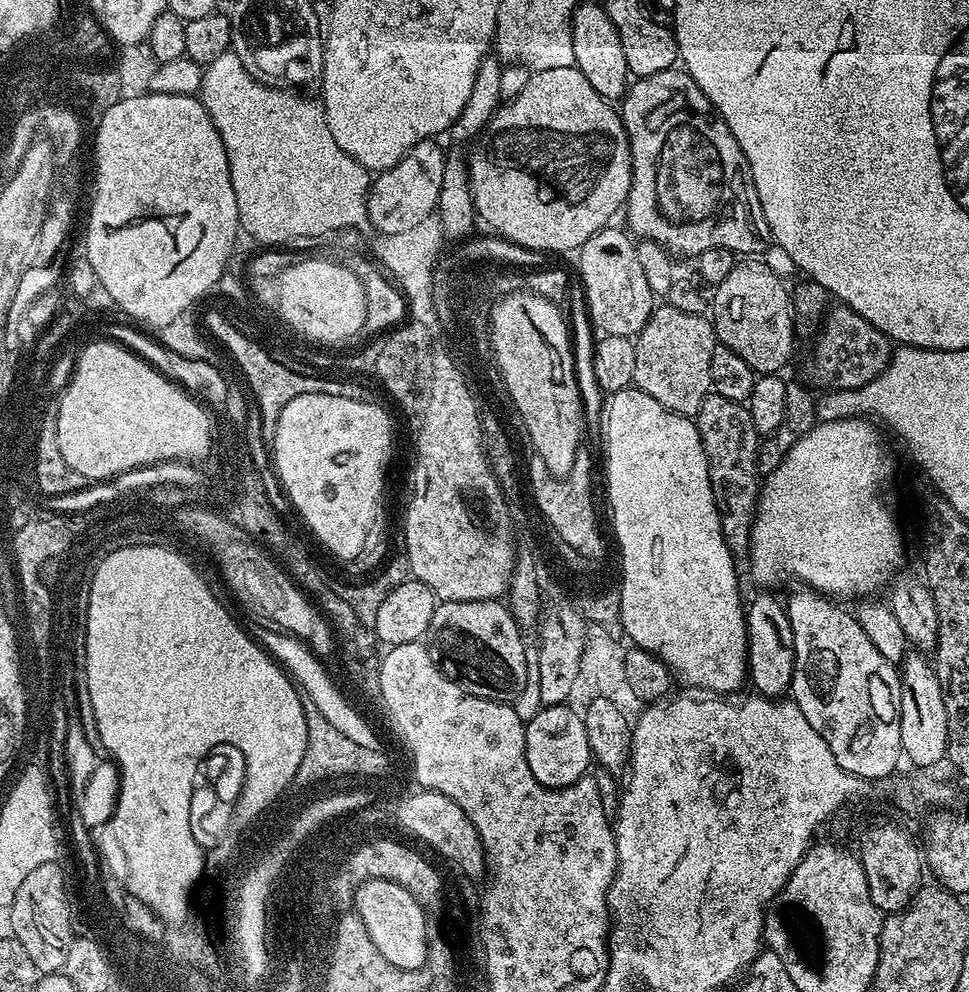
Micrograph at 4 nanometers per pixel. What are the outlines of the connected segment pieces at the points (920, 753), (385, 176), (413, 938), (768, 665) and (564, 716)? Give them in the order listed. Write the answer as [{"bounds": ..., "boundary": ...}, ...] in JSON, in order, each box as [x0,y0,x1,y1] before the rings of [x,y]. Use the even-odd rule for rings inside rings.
[{"bounds":[900,650,948,770],"boundary":[[[915,650],[902,661],[900,673],[900,751],[917,769],[928,770],[948,754],[948,719],[946,702],[933,661]]]},{"bounds":[368,138,446,235],"boundary":[[[436,138],[418,142],[418,146],[410,149],[393,168],[387,168],[371,181],[368,224],[376,227],[379,235],[404,233],[439,209],[442,174],[446,170],[446,148],[440,142]]]},{"bounds":[354,880,430,970],"boundary":[[[368,880],[355,891],[354,912],[364,923],[370,942],[374,942],[386,962],[402,970],[414,970],[427,964],[430,947],[429,917],[414,894],[410,894],[410,890],[389,880]]]},{"bounds":[746,590,794,698],"boundary":[[[764,590],[761,596],[756,596],[746,608],[748,618],[748,680],[753,684],[759,695],[769,698],[780,698],[792,687],[794,678],[794,630],[790,626],[787,607],[771,596],[771,591]]]},{"bounds":[524,704,593,788],"boundary":[[[555,704],[549,708],[541,707],[524,725],[526,738],[526,762],[530,766],[530,774],[538,778],[538,782],[547,788],[568,788],[578,782],[589,771],[588,764],[593,763],[592,751],[586,742],[586,726],[584,717],[568,708],[567,704]]]}]

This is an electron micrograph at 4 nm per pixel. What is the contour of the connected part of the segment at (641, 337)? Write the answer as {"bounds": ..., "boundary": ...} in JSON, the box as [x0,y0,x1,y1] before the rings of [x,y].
{"bounds":[633,306,718,417],"boundary":[[[669,306],[653,307],[652,317],[635,336],[633,385],[640,388],[654,402],[679,416],[695,417],[702,406],[702,398],[713,391],[710,358],[718,343],[712,321],[707,315],[686,313]]]}

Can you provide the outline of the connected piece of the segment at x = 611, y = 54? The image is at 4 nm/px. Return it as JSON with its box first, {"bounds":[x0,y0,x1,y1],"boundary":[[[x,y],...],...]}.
{"bounds":[572,3,630,101],"boundary":[[[577,3],[572,15],[572,41],[574,42],[574,58],[576,59],[574,66],[578,70],[582,70],[582,74],[586,74],[586,82],[590,82],[590,86],[594,86],[594,90],[598,90],[598,94],[603,96],[605,100],[619,101],[628,90],[630,73],[626,66],[626,50],[622,50],[622,38],[618,38],[618,30],[614,30],[614,22],[610,22],[603,3]]]}

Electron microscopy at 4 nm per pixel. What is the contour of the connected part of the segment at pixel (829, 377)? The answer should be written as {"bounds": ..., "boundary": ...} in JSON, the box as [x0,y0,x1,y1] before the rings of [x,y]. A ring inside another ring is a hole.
{"bounds":[810,307,892,390],"boundary":[[[833,307],[827,313],[816,338],[810,362],[810,376],[822,390],[861,388],[885,369],[891,356],[892,344],[884,332],[866,322],[852,308]]]}

